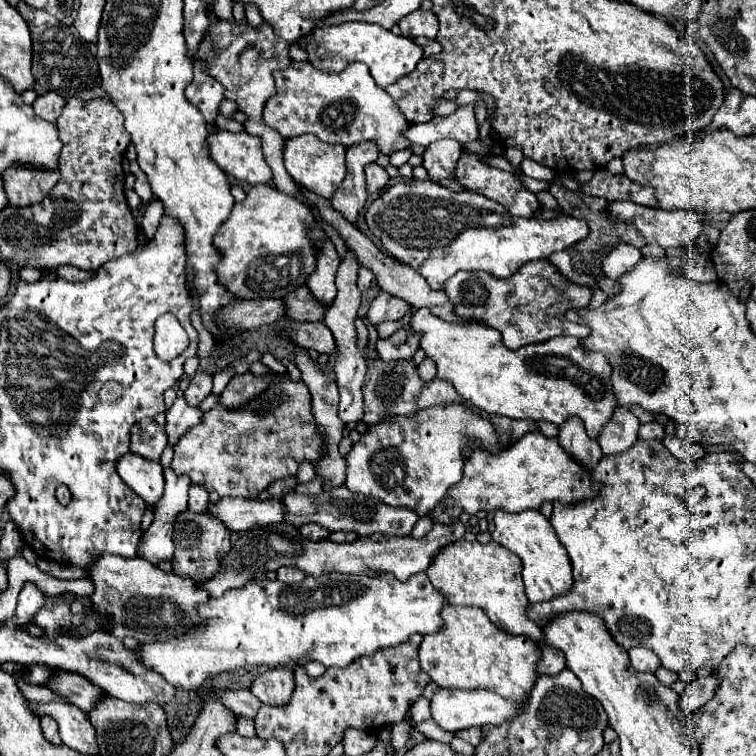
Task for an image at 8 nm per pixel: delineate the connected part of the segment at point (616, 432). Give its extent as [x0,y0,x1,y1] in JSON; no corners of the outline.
[598,408,640,456]

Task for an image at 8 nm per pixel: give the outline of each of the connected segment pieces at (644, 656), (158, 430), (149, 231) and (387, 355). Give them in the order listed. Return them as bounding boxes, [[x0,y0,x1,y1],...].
[[628,646,660,672],[130,418,168,462],[140,200,164,238],[376,326,418,360]]

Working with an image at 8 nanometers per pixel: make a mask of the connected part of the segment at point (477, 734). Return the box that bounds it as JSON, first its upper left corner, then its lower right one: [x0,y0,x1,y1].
[456,728,482,746]

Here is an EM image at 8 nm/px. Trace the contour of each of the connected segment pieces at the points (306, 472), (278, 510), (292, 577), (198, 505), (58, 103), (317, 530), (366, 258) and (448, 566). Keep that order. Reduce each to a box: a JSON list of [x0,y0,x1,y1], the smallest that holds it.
[[296,460,316,482],[208,498,286,532],[276,566,306,584],[188,486,209,513],[32,92,64,122],[300,524,328,540],[302,188,462,322],[426,538,544,642]]

